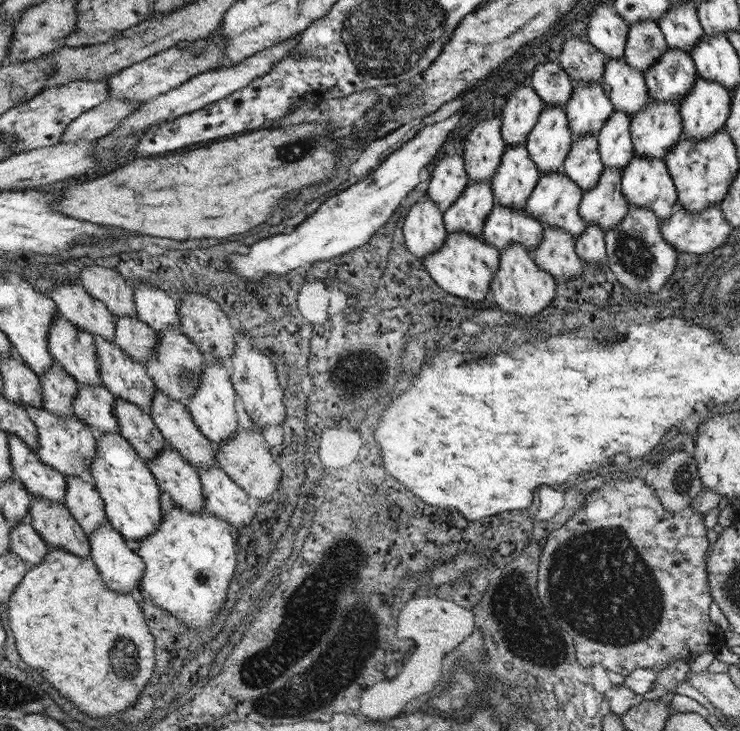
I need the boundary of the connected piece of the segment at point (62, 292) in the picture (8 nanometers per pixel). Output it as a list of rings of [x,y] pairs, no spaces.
[[[79,282],[57,284],[57,288],[51,290],[49,296],[57,304],[59,314],[75,324],[79,330],[103,336],[111,342],[115,340],[117,318],[107,310],[101,300],[87,294]]]

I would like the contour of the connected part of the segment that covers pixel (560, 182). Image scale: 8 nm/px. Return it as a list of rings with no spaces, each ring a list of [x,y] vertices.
[[[541,172],[539,184],[529,196],[525,212],[541,224],[559,226],[575,240],[575,236],[581,236],[587,228],[579,214],[581,198],[581,188],[571,182],[571,178],[565,178],[563,172]]]

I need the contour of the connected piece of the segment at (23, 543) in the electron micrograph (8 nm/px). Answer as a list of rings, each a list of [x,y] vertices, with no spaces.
[[[19,522],[19,526],[11,528],[11,550],[13,554],[17,554],[21,558],[21,562],[25,562],[27,566],[31,564],[41,564],[43,558],[49,552],[47,542],[31,528],[31,522]]]

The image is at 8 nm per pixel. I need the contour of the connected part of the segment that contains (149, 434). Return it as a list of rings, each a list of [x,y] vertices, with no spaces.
[[[117,398],[113,402],[119,436],[123,436],[135,448],[145,464],[157,458],[157,454],[161,454],[161,450],[165,448],[165,438],[151,420],[151,416],[139,410],[139,406],[135,404],[127,404]]]

